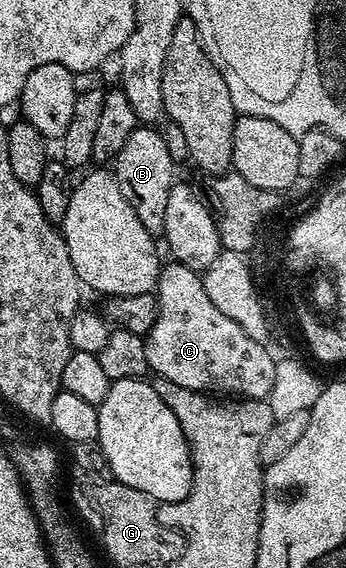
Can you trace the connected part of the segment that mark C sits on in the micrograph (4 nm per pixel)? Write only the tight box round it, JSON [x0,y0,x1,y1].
[144,261,275,400]

